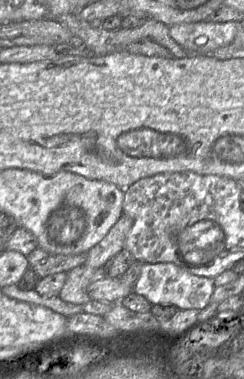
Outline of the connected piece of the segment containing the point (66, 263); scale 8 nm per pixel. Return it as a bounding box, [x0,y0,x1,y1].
[27,247,87,278]

